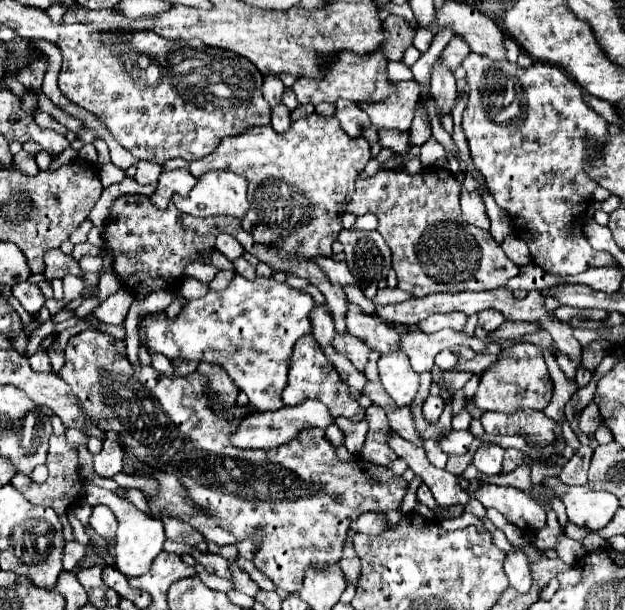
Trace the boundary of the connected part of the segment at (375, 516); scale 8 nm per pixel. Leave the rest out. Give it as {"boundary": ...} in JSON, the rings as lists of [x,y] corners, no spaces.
{"boundary":[[[399,509],[393,511],[369,511],[365,515],[361,515],[361,519],[357,519],[357,523],[353,523],[353,531],[357,533],[365,533],[365,535],[379,535],[381,531],[387,531],[391,527],[395,527],[401,521],[403,513]]]}

